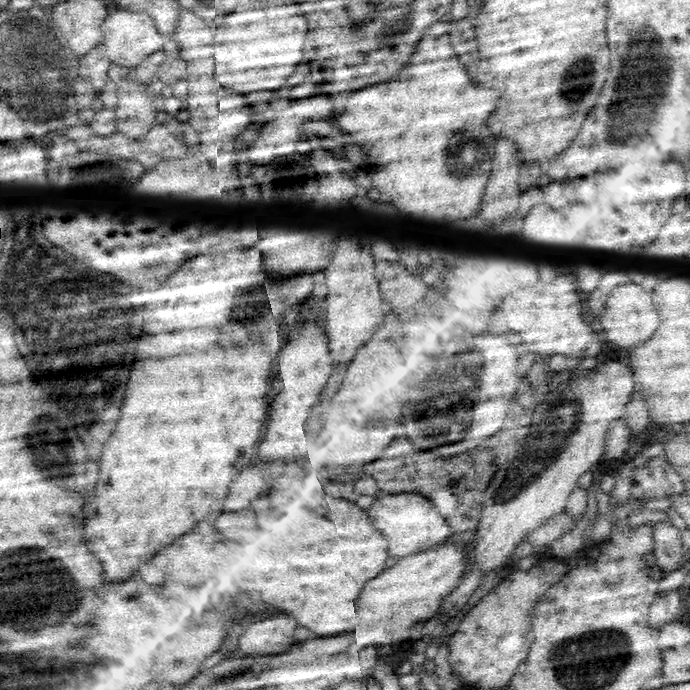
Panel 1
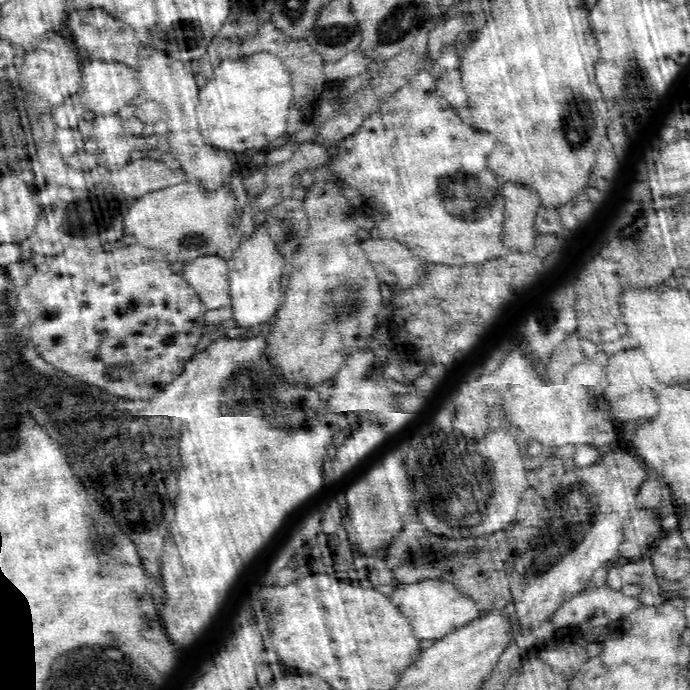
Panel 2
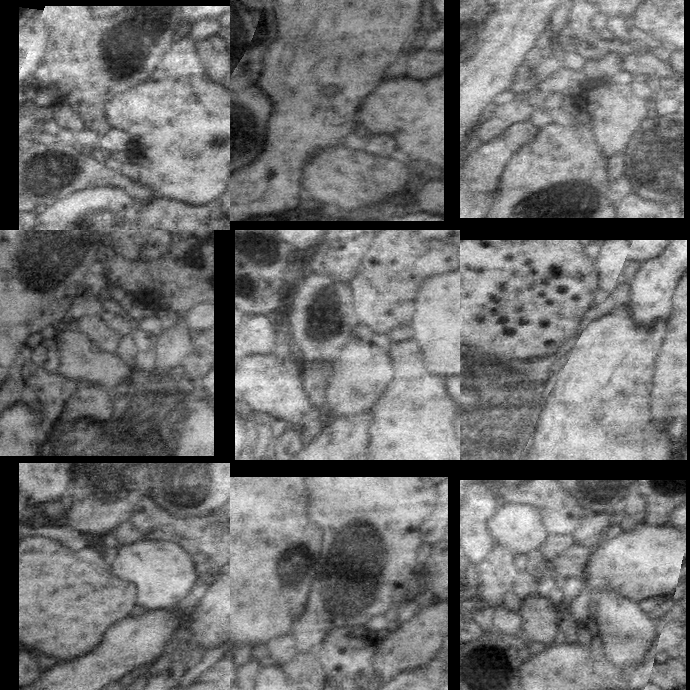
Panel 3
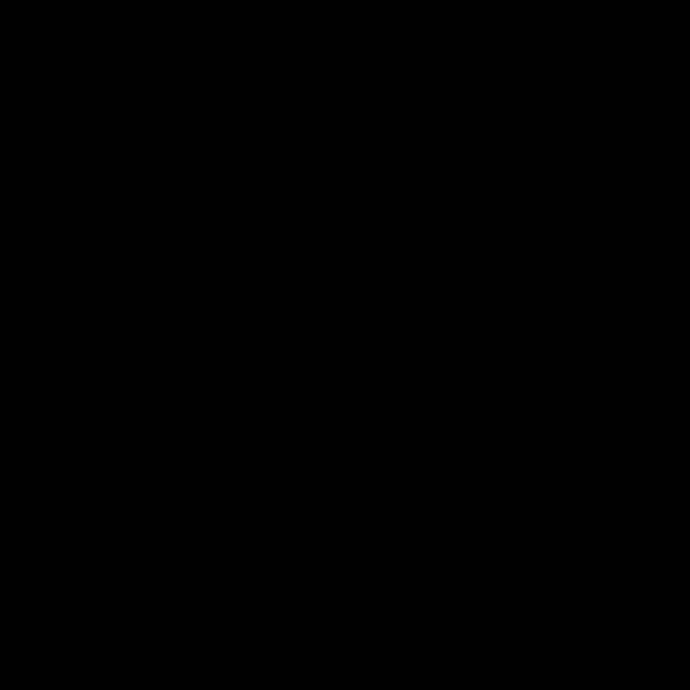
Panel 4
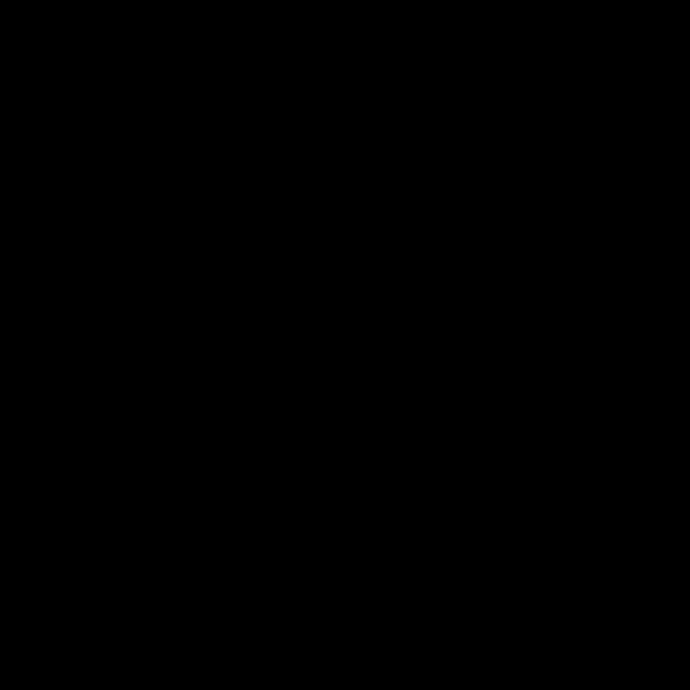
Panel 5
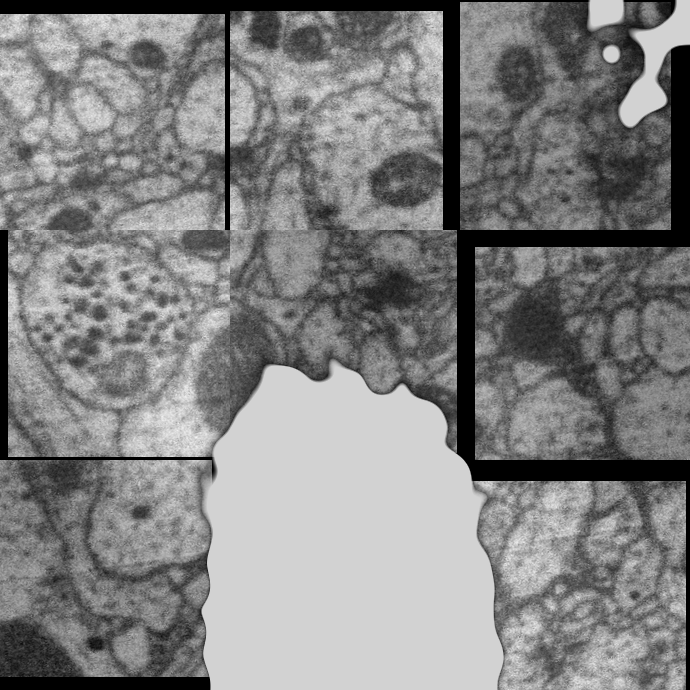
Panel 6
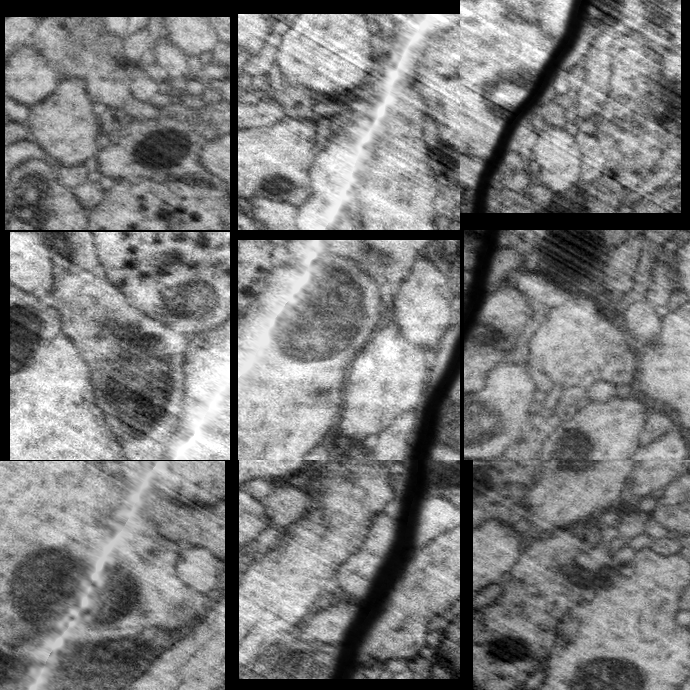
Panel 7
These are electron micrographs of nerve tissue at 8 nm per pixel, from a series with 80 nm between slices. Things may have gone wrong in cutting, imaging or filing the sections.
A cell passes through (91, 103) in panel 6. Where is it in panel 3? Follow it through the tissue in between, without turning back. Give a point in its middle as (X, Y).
(517, 527)

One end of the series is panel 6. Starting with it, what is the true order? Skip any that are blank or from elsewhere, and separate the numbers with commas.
6, 7, 2, 1, 3

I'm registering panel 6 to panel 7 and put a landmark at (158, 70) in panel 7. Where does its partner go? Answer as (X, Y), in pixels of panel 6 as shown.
(57, 154)

